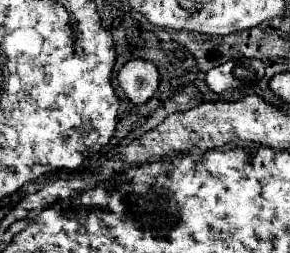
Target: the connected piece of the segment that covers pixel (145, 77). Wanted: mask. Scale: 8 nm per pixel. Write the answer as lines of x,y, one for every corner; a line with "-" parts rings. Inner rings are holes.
132,59
118,71
118,81
126,97
132,103
142,105
156,93
160,85
160,73
158,67
150,61

